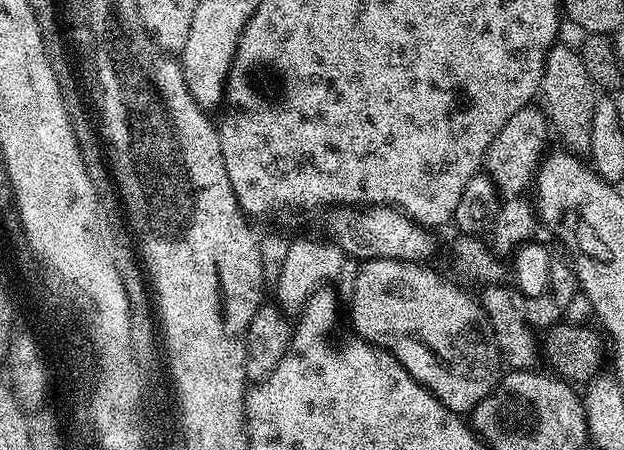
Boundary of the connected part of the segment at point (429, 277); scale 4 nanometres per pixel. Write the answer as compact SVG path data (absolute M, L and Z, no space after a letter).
M375 257L370 261L360 262L356 267L358 269L357 274L353 277L353 290L349 293L349 317L353 320L353 327L357 331L356 336L360 340L369 341L380 349L385 349L391 355L395 355L395 359L399 359L399 363L403 363L406 371L421 385L431 390L435 397L446 405L452 413L472 414L473 408L495 388L503 376L501 354L498 353L497 344L493 342L490 330L487 328L487 318L484 309L481 308L480 300L474 294L472 297L467 290L460 289L455 282L448 281L443 274L428 269L430 266L425 263L400 261L390 257Z

